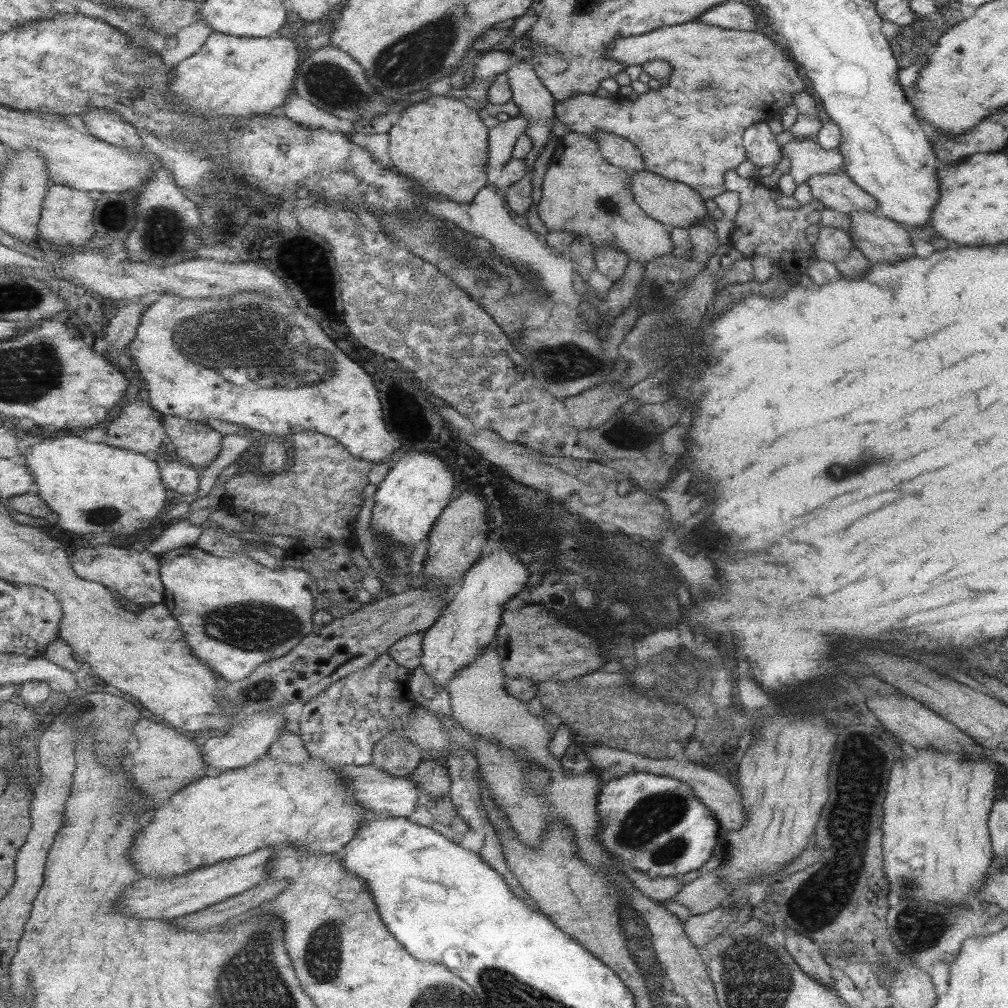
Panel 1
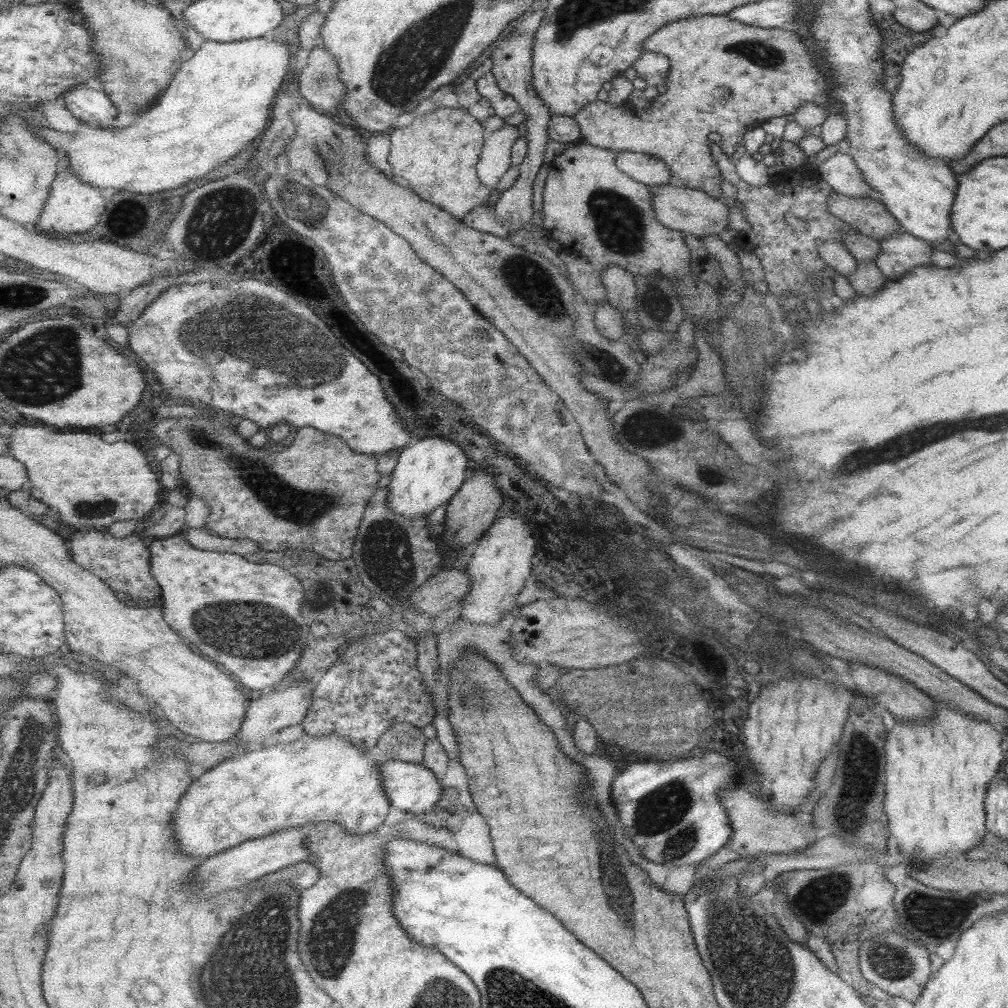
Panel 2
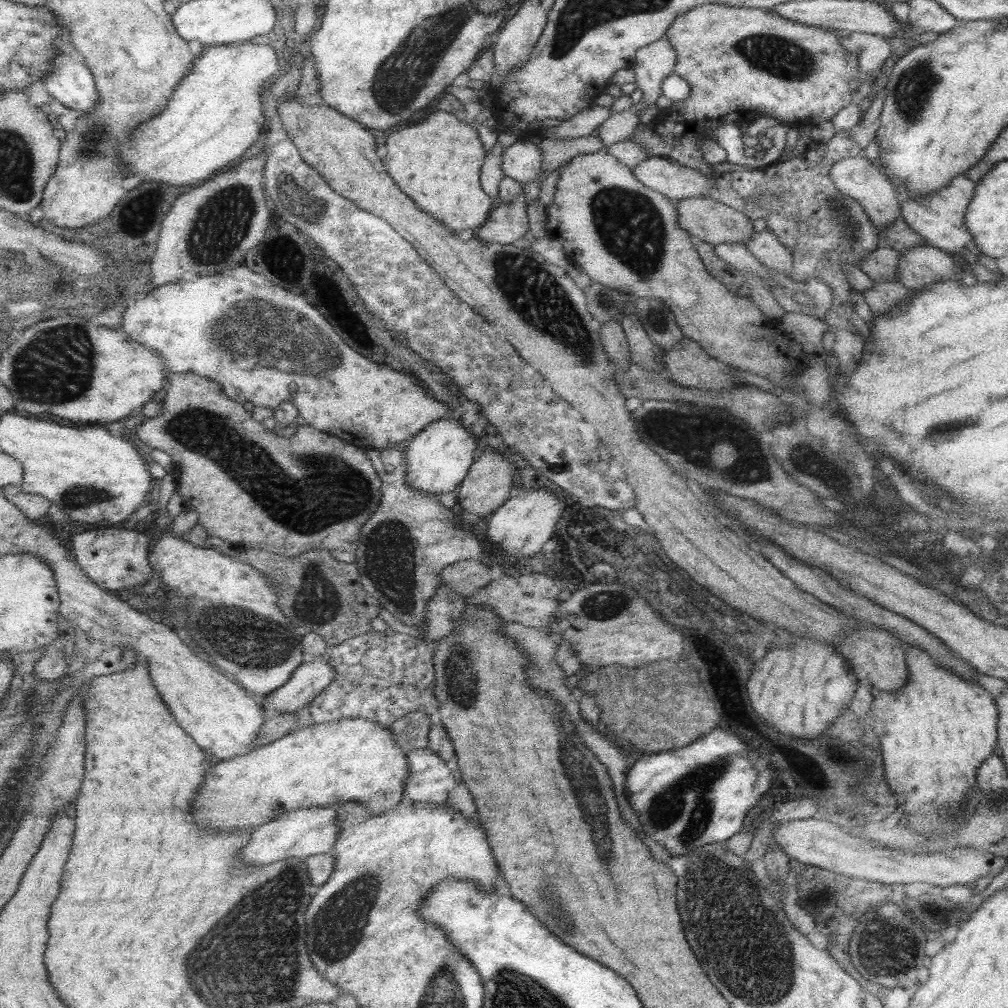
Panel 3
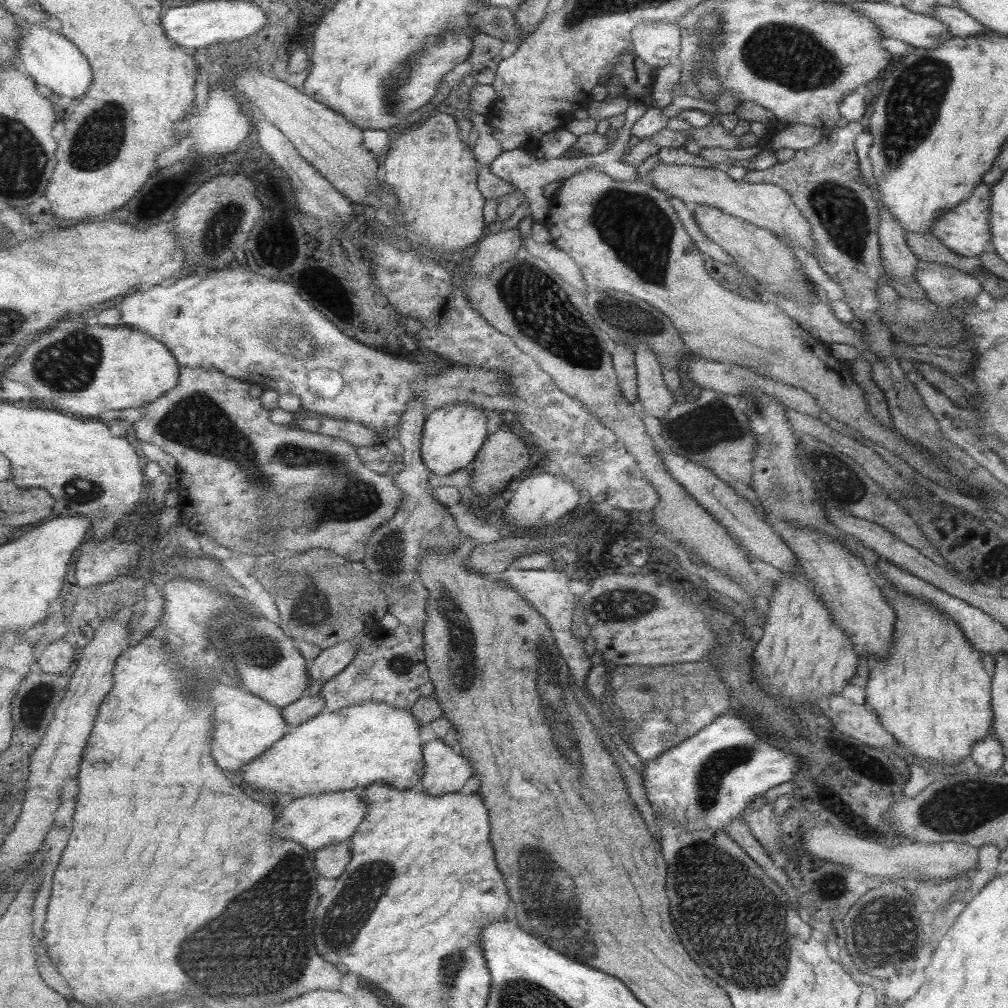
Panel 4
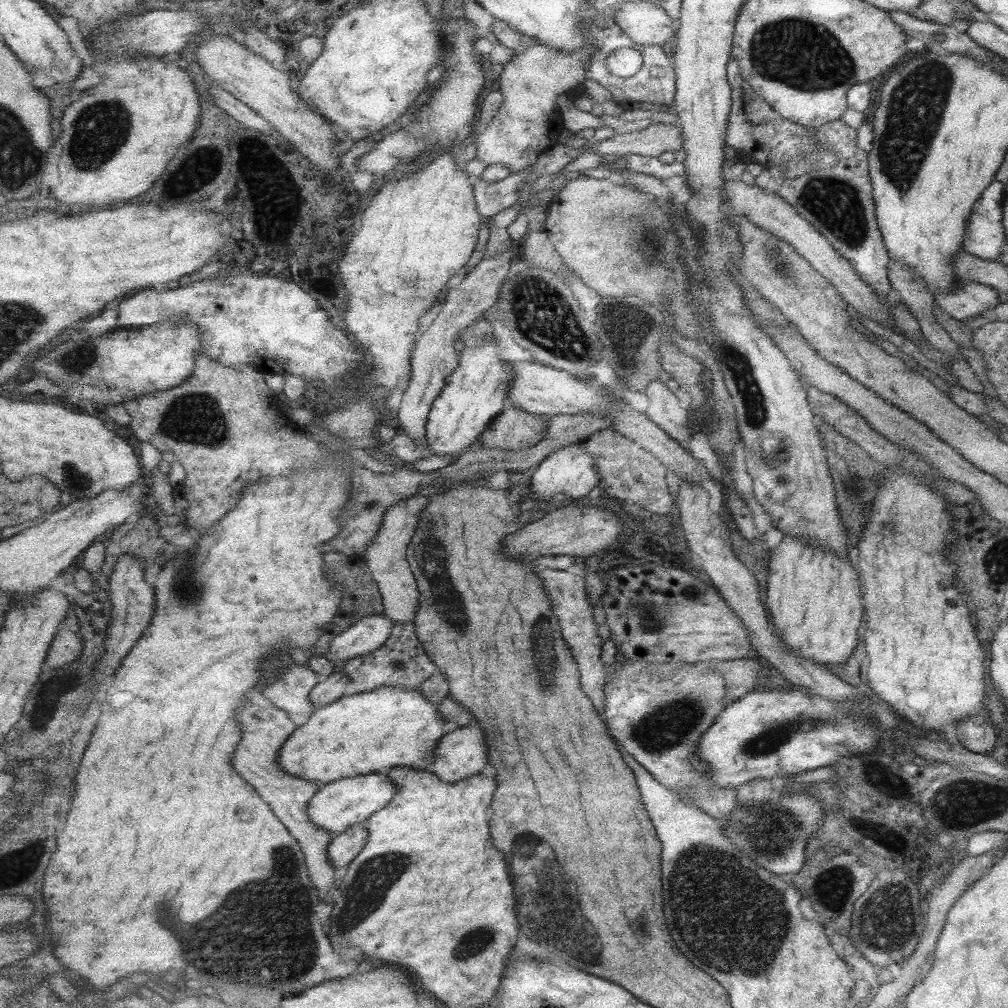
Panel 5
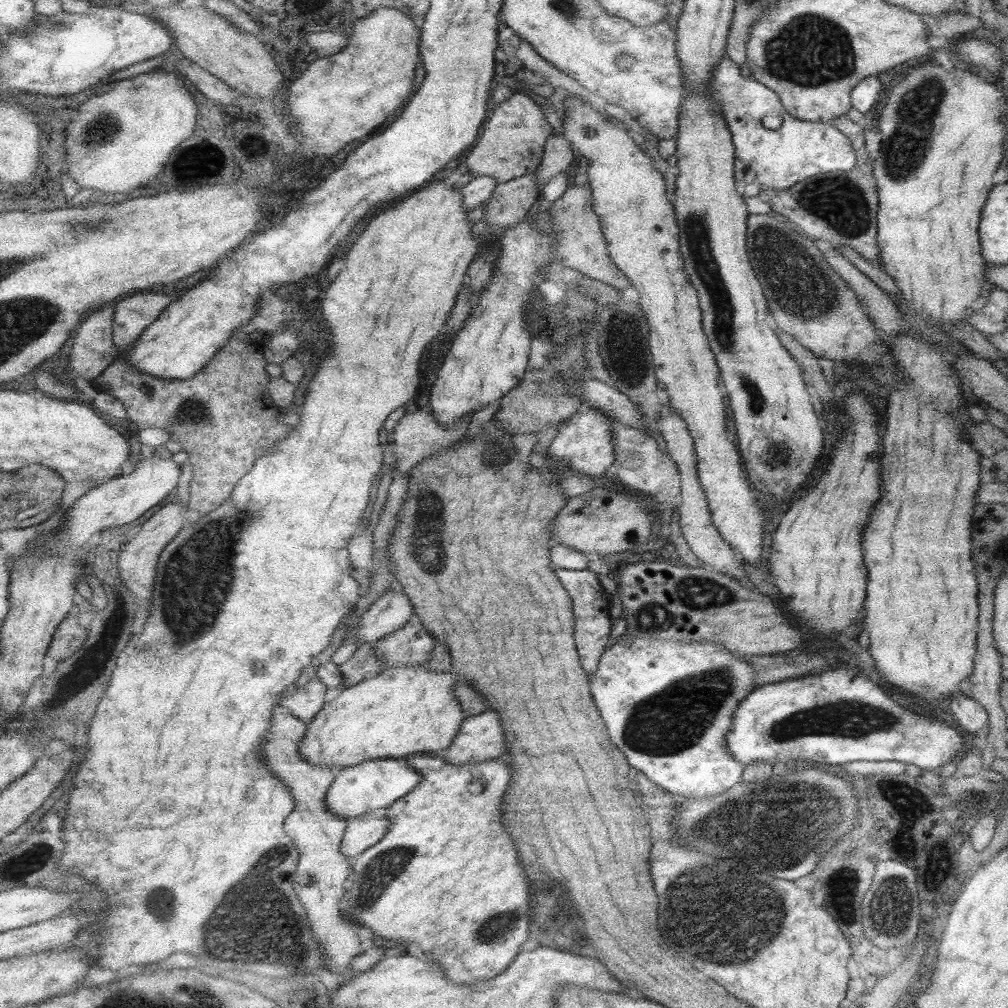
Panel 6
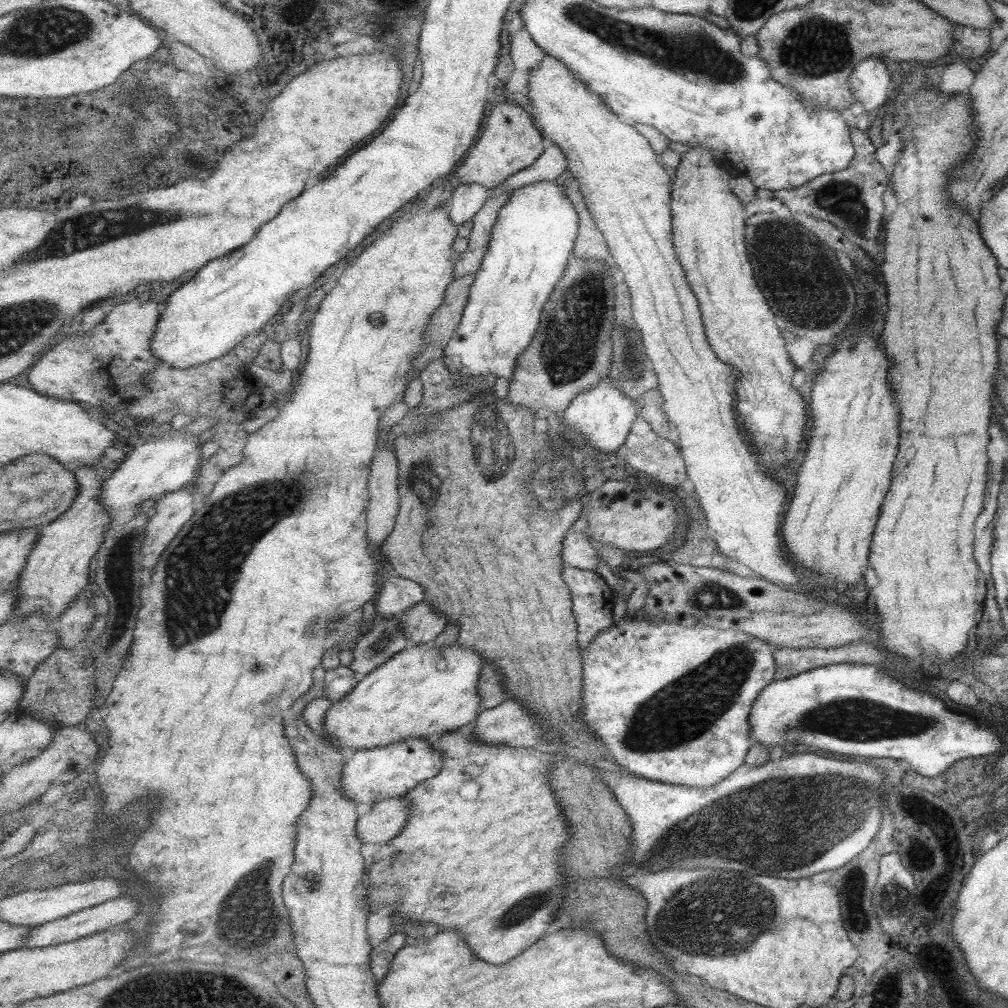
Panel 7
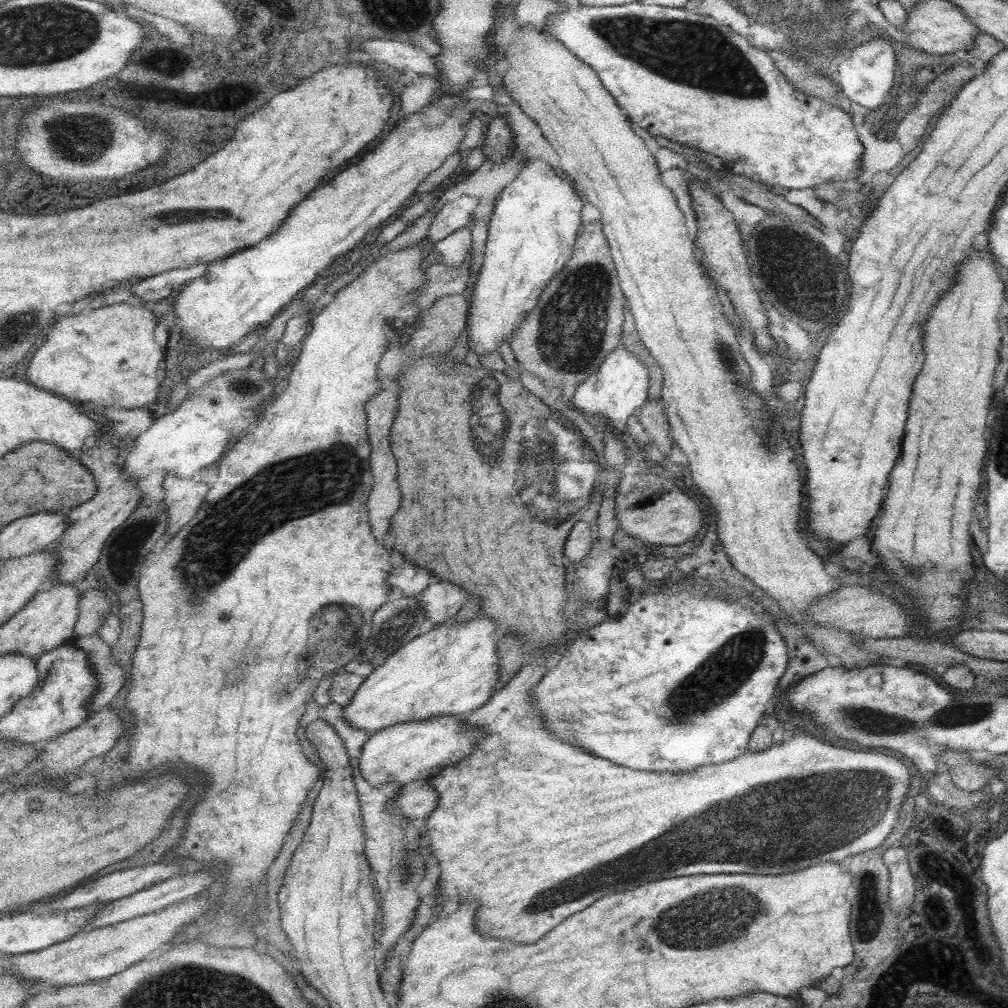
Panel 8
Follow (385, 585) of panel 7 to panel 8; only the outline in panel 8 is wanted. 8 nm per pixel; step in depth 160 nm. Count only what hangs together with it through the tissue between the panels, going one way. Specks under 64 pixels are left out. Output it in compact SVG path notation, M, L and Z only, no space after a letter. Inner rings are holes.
M406 560L390 572L389 583L393 588L399 588L403 596L419 596L435 580L435 576L426 568L421 568Z

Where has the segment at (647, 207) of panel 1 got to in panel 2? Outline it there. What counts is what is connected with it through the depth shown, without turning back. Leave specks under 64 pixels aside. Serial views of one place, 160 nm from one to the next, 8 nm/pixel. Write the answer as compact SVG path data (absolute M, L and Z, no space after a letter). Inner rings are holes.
M674 183L665 186L651 186L654 191L654 209L657 217L664 225L678 229L683 233L691 233L701 238L705 235L715 235L727 226L727 207L720 199L715 199L699 189L685 187Z

